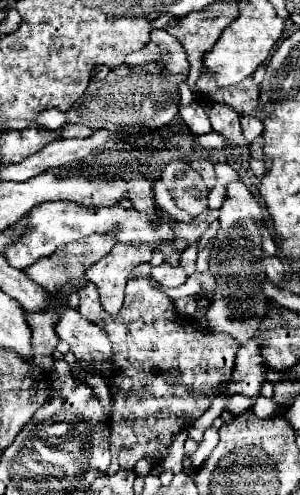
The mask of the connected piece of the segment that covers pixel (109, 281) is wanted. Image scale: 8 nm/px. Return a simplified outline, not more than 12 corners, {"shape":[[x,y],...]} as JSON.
{"shape":[[117,243],[85,277],[109,315],[123,305],[129,273],[149,263],[149,245]]}

